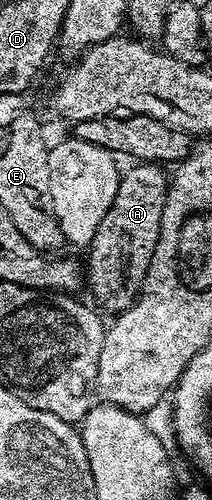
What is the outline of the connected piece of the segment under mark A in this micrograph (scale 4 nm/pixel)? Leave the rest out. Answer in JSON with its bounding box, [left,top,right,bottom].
[85,164,169,316]

